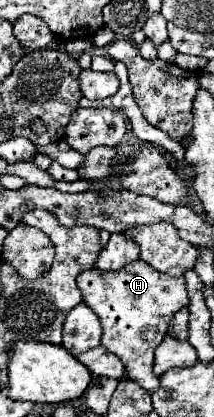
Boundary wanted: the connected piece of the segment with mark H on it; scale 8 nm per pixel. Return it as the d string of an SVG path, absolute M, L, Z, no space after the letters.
M132 261L120 271L94 271L96 273L80 273L78 287L84 303L100 317L102 345L120 357L128 379L144 387L148 393L154 393L154 389L158 389L158 377L152 373L154 349L166 337L172 315L188 305L186 279L166 277L166 273L158 273L144 261Z

